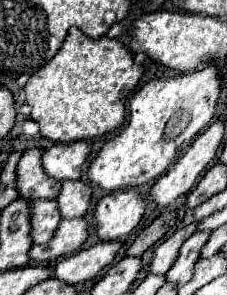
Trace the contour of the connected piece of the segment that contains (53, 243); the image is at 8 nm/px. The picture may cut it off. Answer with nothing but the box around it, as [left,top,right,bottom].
[29,219,87,263]

